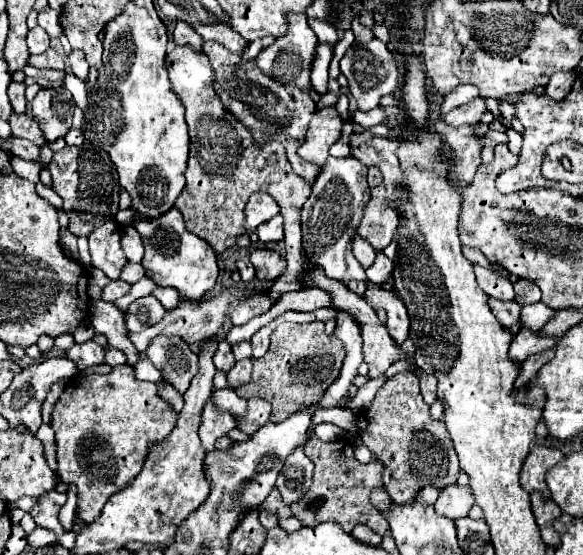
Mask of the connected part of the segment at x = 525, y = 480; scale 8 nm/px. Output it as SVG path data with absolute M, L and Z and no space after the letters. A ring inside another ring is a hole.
M534 445L530 453L526 455L526 461L520 471L520 485L526 491L540 491L542 497L550 497L548 485L544 481L546 471L552 469L552 465L562 461L562 451L554 447L544 447L544 445Z

